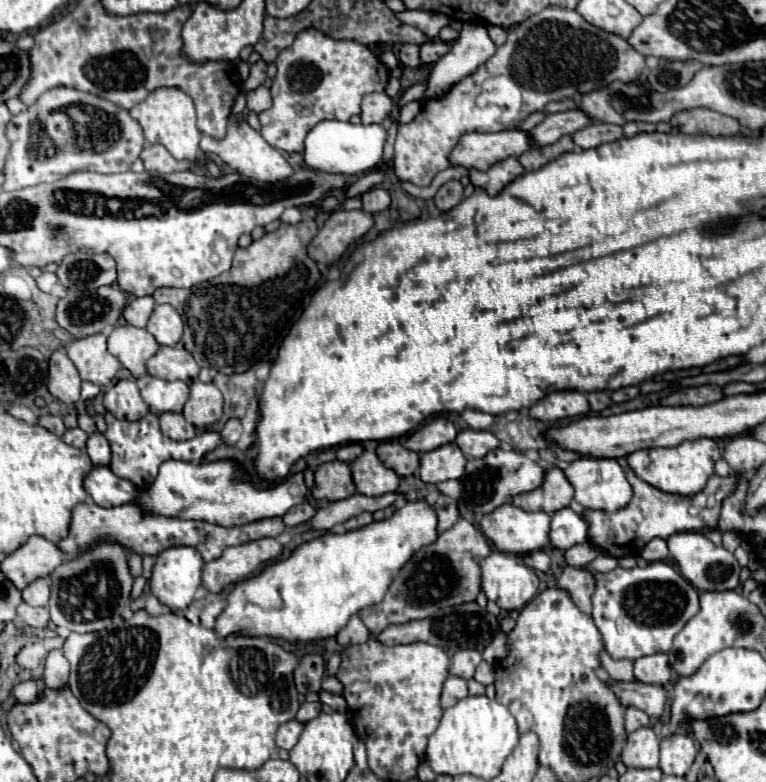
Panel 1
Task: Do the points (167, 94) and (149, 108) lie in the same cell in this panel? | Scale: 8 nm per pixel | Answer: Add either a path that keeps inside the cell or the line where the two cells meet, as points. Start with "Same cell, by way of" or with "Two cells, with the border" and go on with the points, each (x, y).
Same cell, by way of (160, 108)

